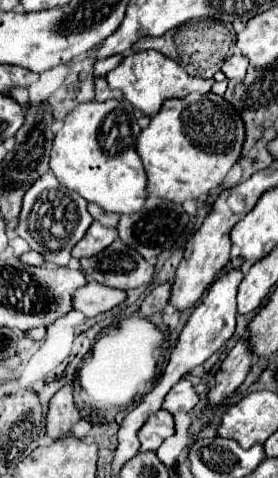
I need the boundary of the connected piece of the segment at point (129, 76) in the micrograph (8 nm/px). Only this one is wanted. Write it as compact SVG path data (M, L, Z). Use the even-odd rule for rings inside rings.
M130 51L122 59L122 63L112 69L108 75L108 85L112 89L118 89L124 93L124 99L128 99L136 109L144 111L146 115L156 115L166 99L182 99L190 93L208 93L214 85L214 79L198 79L190 77L176 61L170 57L164 57L156 51Z

